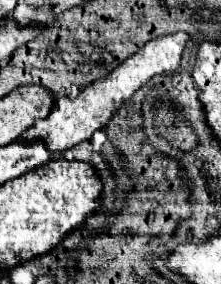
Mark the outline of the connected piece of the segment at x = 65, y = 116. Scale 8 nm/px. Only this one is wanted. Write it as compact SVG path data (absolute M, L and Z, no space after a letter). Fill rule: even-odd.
M182 30L174 32L174 34L152 38L136 54L128 56L120 66L116 66L116 70L112 70L110 74L84 86L76 98L68 98L68 96L58 98L58 108L52 110L52 114L48 114L48 118L36 122L36 126L32 126L32 130L24 132L20 138L28 138L28 140L40 138L54 152L64 152L64 150L80 144L82 140L88 140L92 136L92 132L104 128L110 122L110 118L120 110L120 106L136 90L140 90L150 78L154 78L162 72L178 70L180 56L182 56L188 40L190 40L188 32L182 32Z

